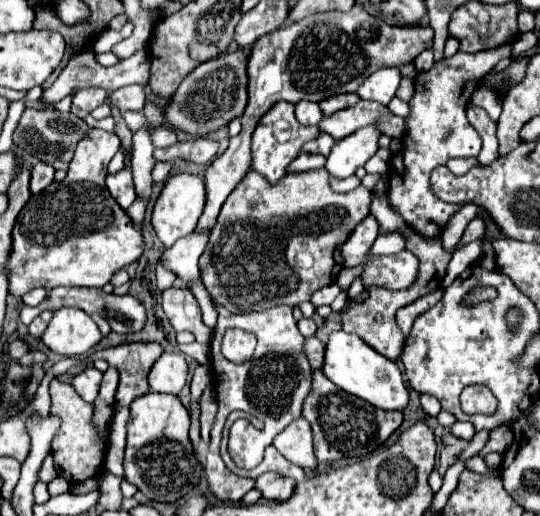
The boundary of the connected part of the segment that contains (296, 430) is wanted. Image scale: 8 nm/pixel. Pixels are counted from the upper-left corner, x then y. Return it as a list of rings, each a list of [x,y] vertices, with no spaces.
[[[300,416],[292,420],[276,438],[274,438],[274,448],[280,450],[280,454],[302,466],[302,468],[316,468],[318,460],[312,450],[312,430],[310,424]]]

